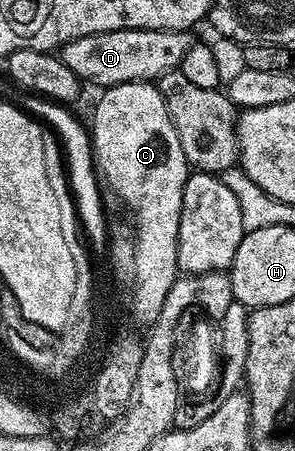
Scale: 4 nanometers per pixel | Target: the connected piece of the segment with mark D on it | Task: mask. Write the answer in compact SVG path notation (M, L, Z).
M127 28L110 30L102 34L90 34L86 38L74 38L64 45L62 58L81 82L88 81L101 90L131 80L159 81L166 73L179 69L186 50L194 43L191 31L146 30Z

